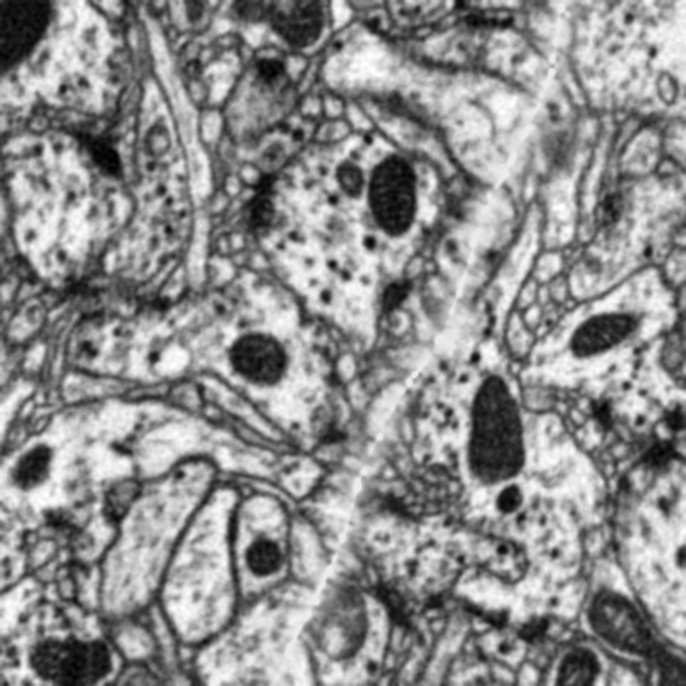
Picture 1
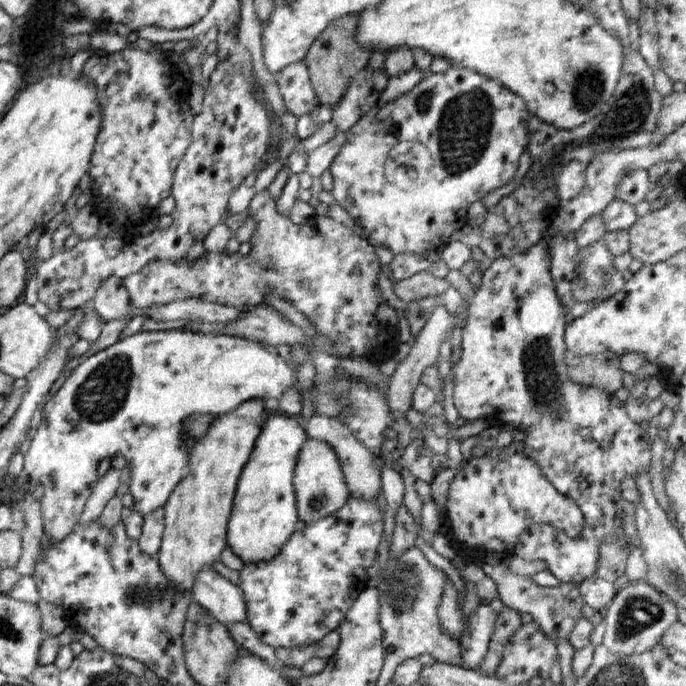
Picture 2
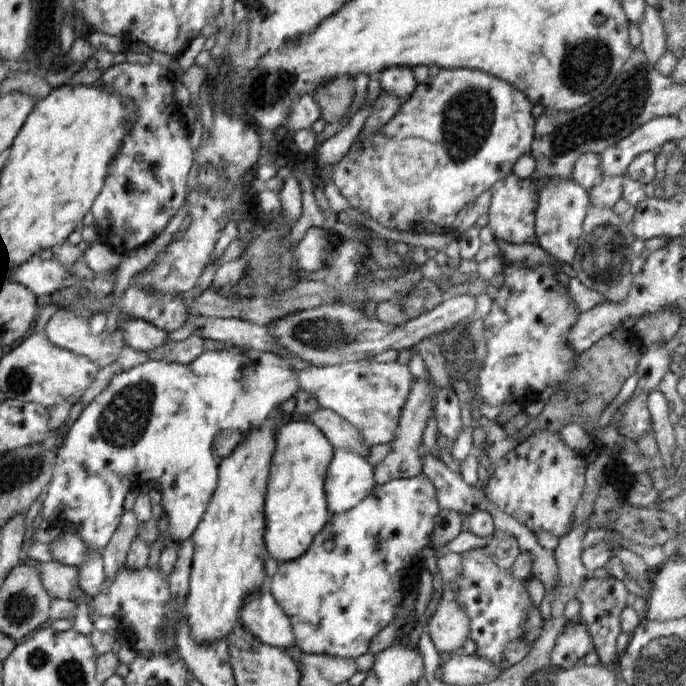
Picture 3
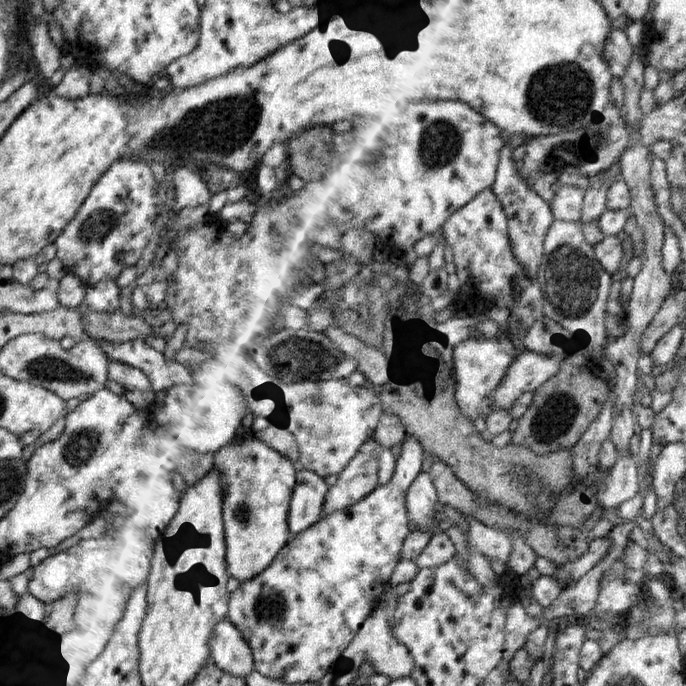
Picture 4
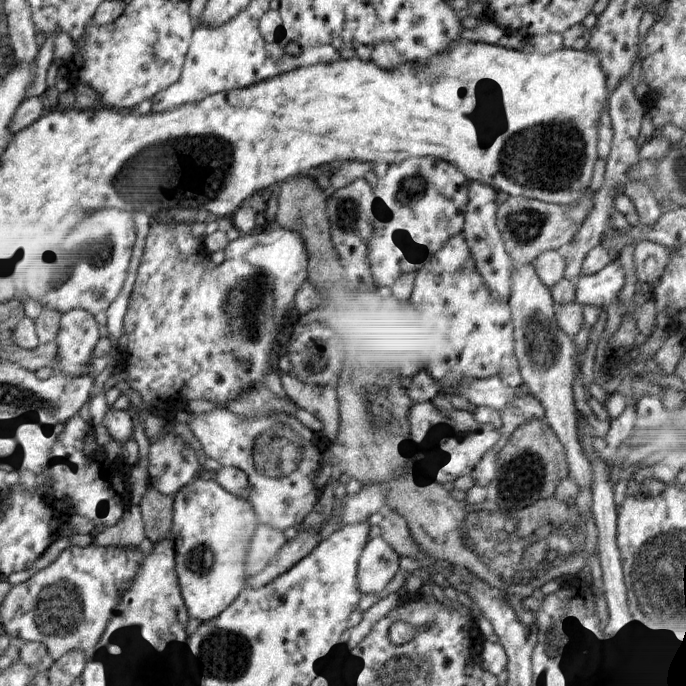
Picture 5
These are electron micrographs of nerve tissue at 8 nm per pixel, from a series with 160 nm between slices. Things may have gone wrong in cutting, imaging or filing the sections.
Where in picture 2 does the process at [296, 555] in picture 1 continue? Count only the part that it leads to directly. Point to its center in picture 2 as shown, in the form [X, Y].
[363, 470]

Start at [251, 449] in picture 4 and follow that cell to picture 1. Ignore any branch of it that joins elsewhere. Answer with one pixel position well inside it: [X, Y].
[200, 597]

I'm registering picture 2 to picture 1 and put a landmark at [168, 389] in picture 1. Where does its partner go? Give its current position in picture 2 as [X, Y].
[230, 316]

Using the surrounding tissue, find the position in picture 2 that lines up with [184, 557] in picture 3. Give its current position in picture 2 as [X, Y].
[153, 539]

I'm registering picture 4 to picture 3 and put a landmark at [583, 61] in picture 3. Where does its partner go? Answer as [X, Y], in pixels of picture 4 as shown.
[549, 93]

